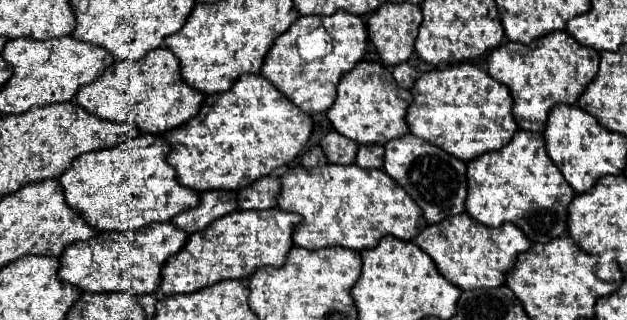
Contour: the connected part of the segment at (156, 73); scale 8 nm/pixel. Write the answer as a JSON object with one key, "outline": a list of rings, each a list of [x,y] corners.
{"outline":[[[164,47],[150,51],[144,59],[138,59],[138,61],[118,61],[118,63],[114,63],[94,83],[84,85],[78,91],[78,97],[76,97],[80,107],[88,109],[90,113],[98,115],[100,119],[130,121],[130,123],[136,123],[142,133],[154,133],[154,135],[176,129],[178,125],[184,125],[186,121],[196,117],[204,99],[206,99],[204,93],[186,85],[186,81],[182,79],[182,73],[180,73],[180,59],[170,49],[164,49]]]}

